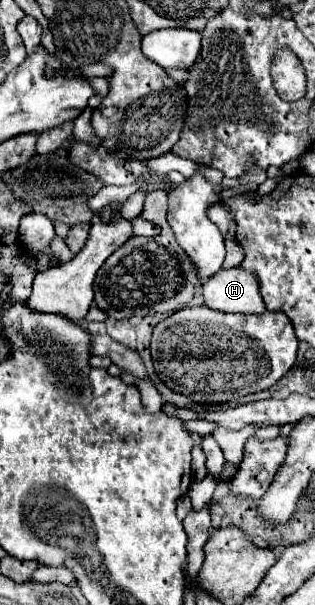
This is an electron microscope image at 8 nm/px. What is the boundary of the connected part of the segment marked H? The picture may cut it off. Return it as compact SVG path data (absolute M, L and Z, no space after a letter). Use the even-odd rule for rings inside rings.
M242 266L220 270L218 274L210 276L202 290L206 306L220 312L262 314L266 310L256 276Z

